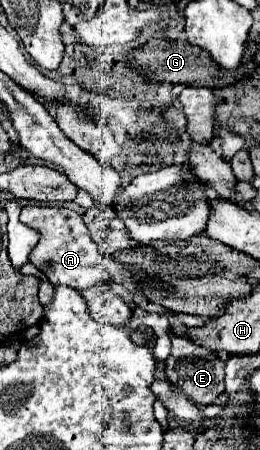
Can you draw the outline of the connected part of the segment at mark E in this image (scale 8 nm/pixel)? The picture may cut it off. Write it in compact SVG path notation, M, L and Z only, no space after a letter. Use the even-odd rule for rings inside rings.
M172 331L168 335L172 341L172 351L170 351L168 359L164 361L166 363L166 379L170 383L174 383L174 387L178 391L188 395L194 403L212 405L224 393L224 361L216 353L208 351L206 347L200 347L194 341L190 341L188 337L180 337Z

